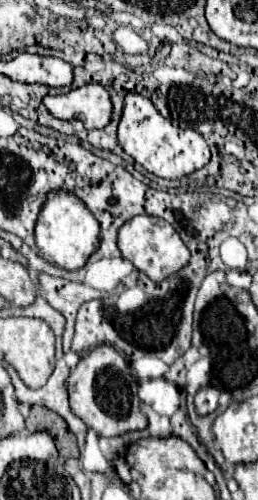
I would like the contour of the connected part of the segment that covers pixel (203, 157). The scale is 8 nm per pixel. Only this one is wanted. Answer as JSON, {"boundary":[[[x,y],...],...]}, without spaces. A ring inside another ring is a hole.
{"boundary":[[[129,92],[125,96],[123,104],[123,114],[119,120],[119,146],[137,162],[141,164],[147,172],[167,178],[167,180],[179,180],[189,176],[191,172],[203,168],[211,160],[209,146],[205,138],[197,130],[187,126],[180,128],[176,124],[171,124],[167,118],[159,114],[159,110],[153,106],[151,100],[147,100],[141,94]],[[174,125],[174,126],[173,126]],[[178,127],[178,128],[175,128]]]}

